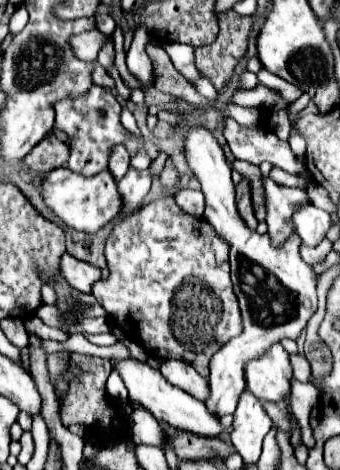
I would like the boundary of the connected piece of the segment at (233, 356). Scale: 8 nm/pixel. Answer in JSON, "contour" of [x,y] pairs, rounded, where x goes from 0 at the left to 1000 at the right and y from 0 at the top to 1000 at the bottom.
{"contour":[[[591,268],[562,272],[544,294],[544,328],[603,413],[603,468],[679,523],[679,600],[715,672],[715,706],[679,719],[621,762],[621,843],[603,860],[626,881],[662,885],[691,877],[703,843],[721,830],[721,774],[732,766],[750,766],[756,757],[774,757],[803,732],[821,732],[832,719],[874,723],[909,677],[932,664],[932,579],[921,574],[921,566],[885,553],[885,506],[874,498],[856,502],[832,528],[809,528],[785,498],[732,489],[726,477],[709,468],[691,434],[679,353],[668,349],[656,319],[621,277]]]}

